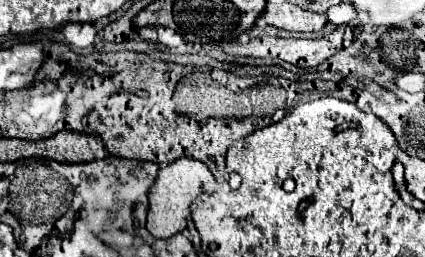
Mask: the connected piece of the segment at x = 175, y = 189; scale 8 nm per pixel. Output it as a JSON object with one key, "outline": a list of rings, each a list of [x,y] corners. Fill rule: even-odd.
{"outline":[[[176,159],[164,167],[158,169],[158,177],[156,181],[152,183],[150,191],[148,191],[148,223],[146,223],[146,229],[154,235],[154,237],[160,237],[160,239],[168,239],[176,233],[182,233],[186,229],[186,221],[190,219],[190,205],[201,194],[205,193],[211,195],[216,191],[216,179],[208,167],[202,163],[202,161],[196,161],[196,159]]]}

